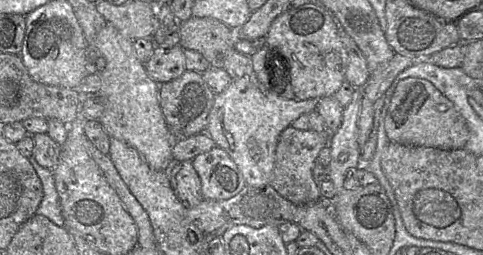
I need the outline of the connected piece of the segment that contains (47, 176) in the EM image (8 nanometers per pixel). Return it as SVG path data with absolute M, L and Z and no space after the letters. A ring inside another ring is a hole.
M33 155L28 159L39 176L43 187L43 198L37 208L36 214L47 217L59 227L64 227L64 218L62 215L59 195L54 185L52 169L39 165Z

